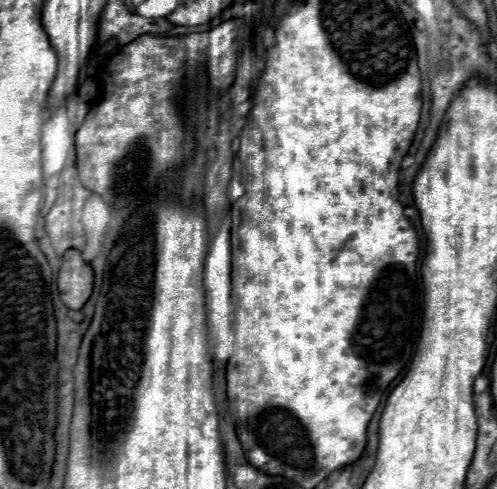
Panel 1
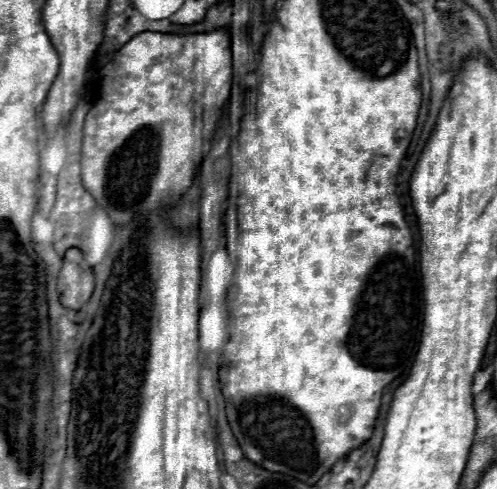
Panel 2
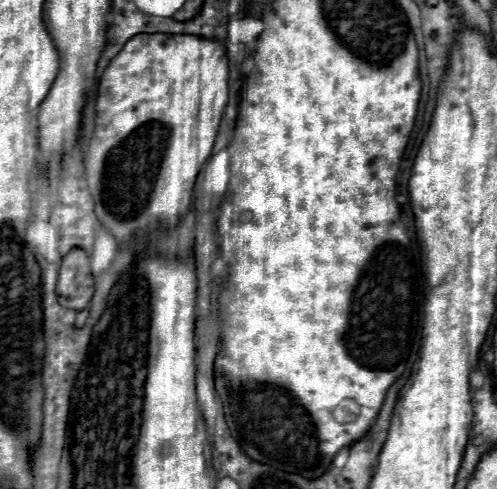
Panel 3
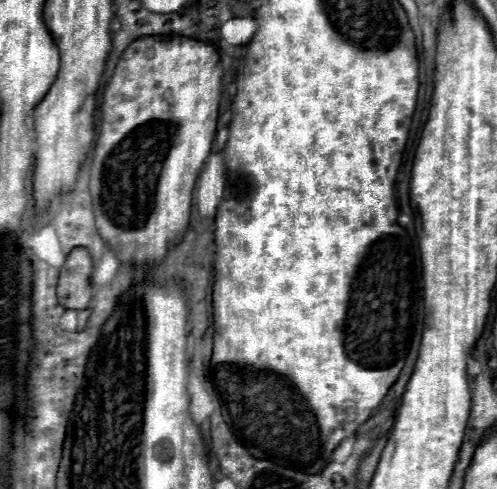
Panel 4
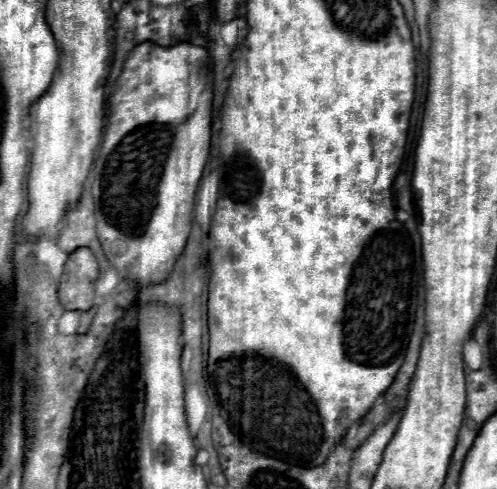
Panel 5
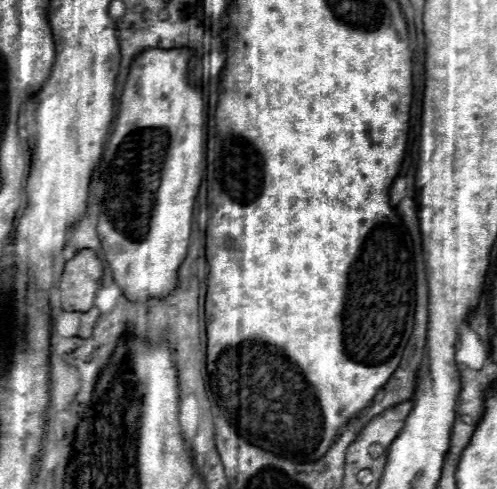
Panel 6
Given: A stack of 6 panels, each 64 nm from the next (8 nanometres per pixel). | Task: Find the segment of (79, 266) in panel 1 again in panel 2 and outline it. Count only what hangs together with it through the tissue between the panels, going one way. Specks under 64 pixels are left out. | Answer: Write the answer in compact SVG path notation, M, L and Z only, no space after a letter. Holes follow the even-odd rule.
M70 248L58 276L60 302L66 308L80 310L94 290L94 274L78 248Z

